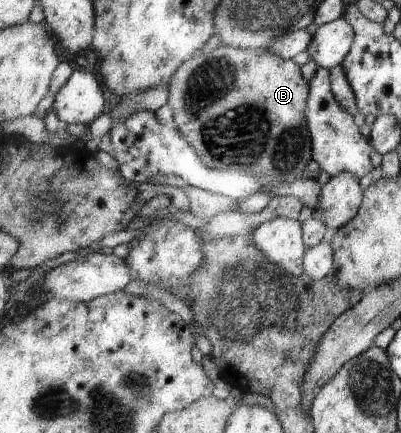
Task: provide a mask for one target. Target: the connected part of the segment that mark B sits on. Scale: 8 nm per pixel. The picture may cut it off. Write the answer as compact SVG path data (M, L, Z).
M219 45L219 47L211 53L198 53L196 56L190 58L186 63L183 63L170 84L169 103L173 107L175 126L183 133L183 137L195 147L195 151L201 155L203 163L211 169L219 170L236 170L242 169L256 172L260 175L267 175L271 179L277 179L277 181L287 181L287 183L293 183L295 179L299 177L308 176L307 163L312 160L312 137L307 123L306 110L307 99L310 95L310 82L303 79L303 73L301 73L301 67L295 63L295 61L283 59L279 55L275 55L273 51L269 49L256 49L256 48L237 48L227 45Z

